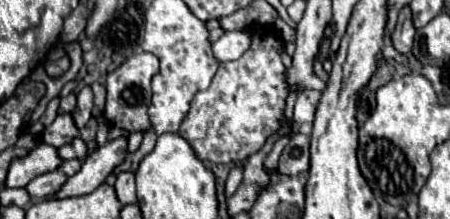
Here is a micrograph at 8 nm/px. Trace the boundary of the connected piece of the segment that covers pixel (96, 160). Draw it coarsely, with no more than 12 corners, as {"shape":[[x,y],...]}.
{"shape":[[126,139],[94,149],[54,197],[92,193],[124,161]]}

